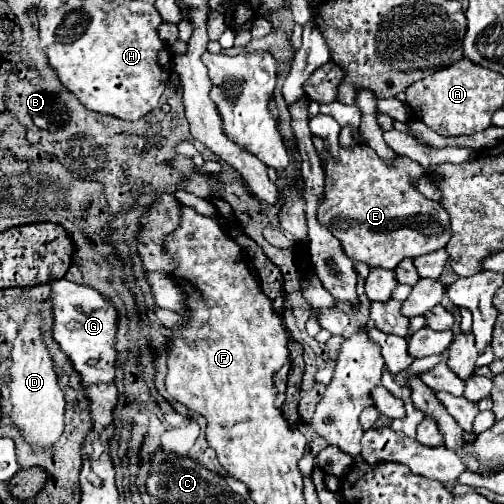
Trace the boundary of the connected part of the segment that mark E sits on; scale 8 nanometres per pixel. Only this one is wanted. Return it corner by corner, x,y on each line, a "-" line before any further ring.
314,137
312,141
316,151
326,159
326,187
324,201
318,207
318,221
330,229
350,259
370,267
396,269
406,257
414,259
446,247
452,235
448,213
412,185
414,179
426,173
418,163
408,157
398,157
394,167
388,167
364,143
340,149
340,161
334,161
324,149
322,139

